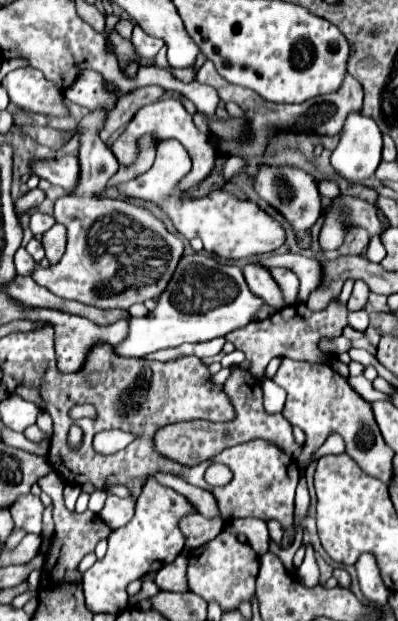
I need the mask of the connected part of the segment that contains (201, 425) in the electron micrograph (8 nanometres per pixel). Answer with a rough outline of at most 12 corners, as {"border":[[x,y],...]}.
{"border":[[233,366],[223,390],[231,422],[179,422],[157,450],[185,466],[267,438],[297,458],[283,414],[265,412],[259,380]]}

